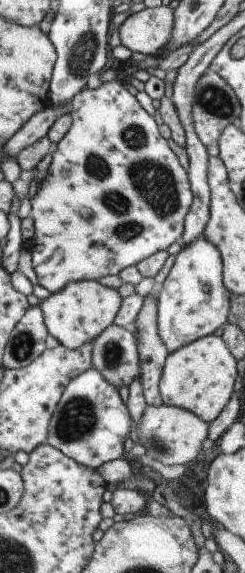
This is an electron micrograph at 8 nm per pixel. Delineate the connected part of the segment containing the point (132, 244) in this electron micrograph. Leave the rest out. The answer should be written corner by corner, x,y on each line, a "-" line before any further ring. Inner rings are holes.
112,80
100,85
96,89
86,89
78,92
68,102
72,125
62,139
54,146
53,156
47,175
38,184
36,194
30,198
31,214
34,221
34,247
32,247
32,263
38,277
39,284
54,293
60,291
67,283
80,280
96,280
106,275
116,275
126,269
137,265
143,259
154,255
156,252
167,250
172,243
183,235
185,215
193,202
193,193
188,179
188,174
176,154
170,149
167,139
162,137
158,123
150,116
122,83

